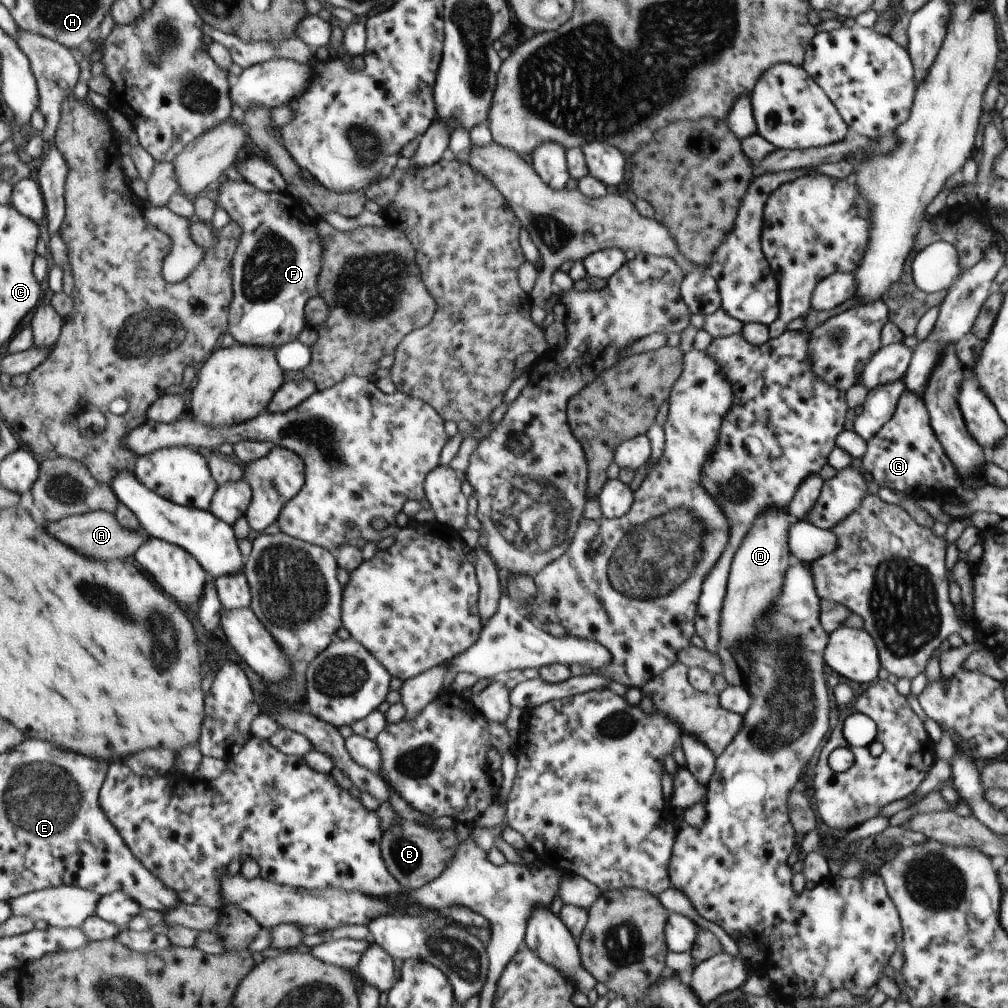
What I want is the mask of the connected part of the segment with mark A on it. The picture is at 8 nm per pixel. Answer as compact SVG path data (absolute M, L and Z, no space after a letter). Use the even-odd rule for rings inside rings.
M93 511L82 515L73 515L62 521L51 523L49 532L53 536L59 536L59 540L67 540L67 544L85 553L88 558L95 560L114 561L135 556L136 552L151 538L141 529L127 528L119 520L116 513L107 511Z

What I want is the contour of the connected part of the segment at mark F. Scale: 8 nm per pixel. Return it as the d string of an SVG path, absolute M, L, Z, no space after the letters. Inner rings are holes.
M224 178L218 183L217 187L219 189L218 199L216 201L217 206L223 208L230 215L231 220L237 221L242 228L238 250L234 254L234 259L232 260L232 277L235 283L235 300L230 306L230 331L234 334L237 342L246 345L279 348L279 346L297 341L299 334L301 334L301 330L303 330L305 326L309 326L306 315L306 304L312 296L318 296L320 294L318 278L322 271L322 262L324 261L326 248L324 247L322 236L318 231L317 224L319 224L319 220L307 216L307 214L303 212L303 206L301 206L302 202L300 199L287 190L284 192L265 192L259 190L259 188L254 184L251 184L249 181L244 180L238 182Z

